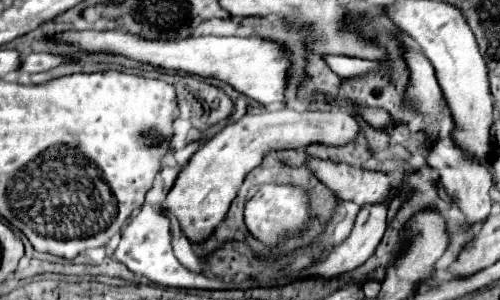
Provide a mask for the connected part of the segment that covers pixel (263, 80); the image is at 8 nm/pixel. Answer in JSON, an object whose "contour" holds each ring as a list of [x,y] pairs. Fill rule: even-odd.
{"contour":[[[123,30],[65,32],[65,34],[57,34],[55,38],[61,42],[73,42],[85,52],[117,52],[139,62],[149,62],[153,66],[183,70],[205,78],[219,78],[267,108],[285,102],[283,90],[287,82],[285,72],[287,72],[289,60],[279,44],[267,42],[261,38],[201,36],[201,38],[179,38],[179,40],[145,40],[137,34],[129,34]]]}

